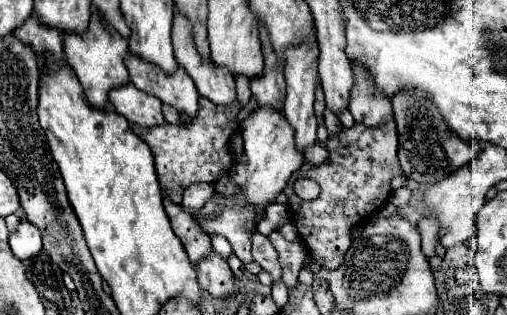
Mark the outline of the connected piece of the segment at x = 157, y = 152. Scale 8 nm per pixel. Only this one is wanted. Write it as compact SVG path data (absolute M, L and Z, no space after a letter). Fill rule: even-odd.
M199 97L199 113L197 117L185 119L185 125L157 125L157 127L137 127L133 125L131 129L135 131L137 137L141 137L149 149L155 155L155 169L157 177L163 189L165 199L173 201L175 205L181 205L181 195L183 189L189 187L191 183L213 183L221 173L229 173L231 169L231 153L229 153L229 139L235 133L235 123L233 119L239 113L239 103L235 101L229 107L217 107L209 103L207 99Z

